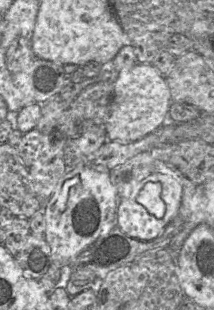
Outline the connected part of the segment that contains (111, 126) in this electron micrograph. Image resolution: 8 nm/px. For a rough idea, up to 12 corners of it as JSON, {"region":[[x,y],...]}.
{"region":[[137,62],[114,80],[107,139],[131,143],[168,121],[166,77]]}

